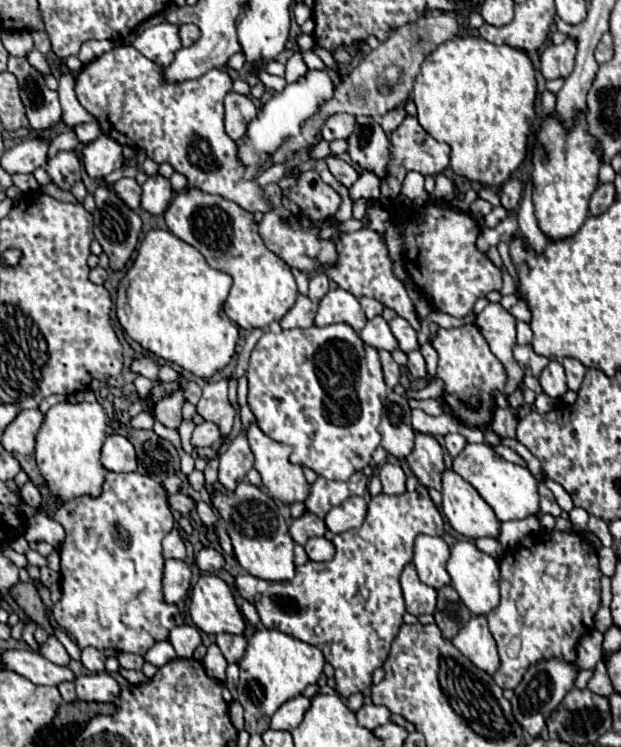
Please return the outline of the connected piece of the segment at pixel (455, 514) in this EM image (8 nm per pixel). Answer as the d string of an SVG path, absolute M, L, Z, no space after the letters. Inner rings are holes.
M455 471L443 473L443 511L451 527L467 537L493 537L501 533L501 521L495 517L493 509L479 497L479 493Z

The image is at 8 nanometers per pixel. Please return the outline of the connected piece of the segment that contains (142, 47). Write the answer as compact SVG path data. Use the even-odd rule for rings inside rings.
M173 23L153 25L139 33L131 45L141 51L149 61L167 67L173 61L175 53L181 49L179 29Z

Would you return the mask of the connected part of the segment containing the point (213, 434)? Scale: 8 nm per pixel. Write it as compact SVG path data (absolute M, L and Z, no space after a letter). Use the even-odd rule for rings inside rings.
M199 423L199 425L193 429L191 445L197 447L197 449L213 447L219 439L221 439L221 433L219 433L219 427L217 427L215 423Z

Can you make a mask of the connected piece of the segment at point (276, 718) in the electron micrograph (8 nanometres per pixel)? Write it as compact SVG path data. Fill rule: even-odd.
M297 695L297 697L289 699L271 717L271 729L277 729L277 731L279 729L281 731L293 731L303 721L303 715L307 713L309 707L311 707L311 697Z

